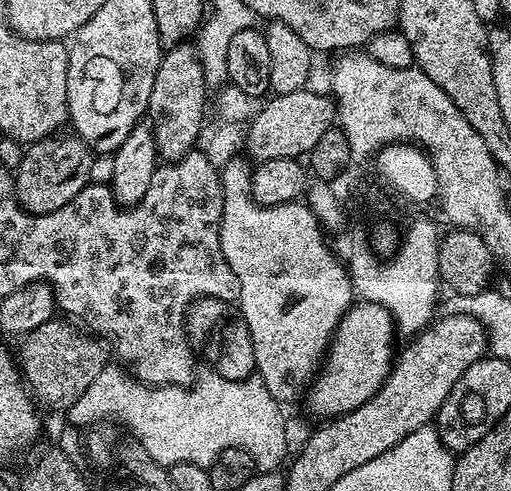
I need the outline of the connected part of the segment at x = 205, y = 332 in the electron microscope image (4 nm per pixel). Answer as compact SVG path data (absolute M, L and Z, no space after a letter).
M198 298L187 310L187 341L200 359L208 362L210 369L225 380L244 382L256 373L253 340L243 315L230 302L216 298Z

